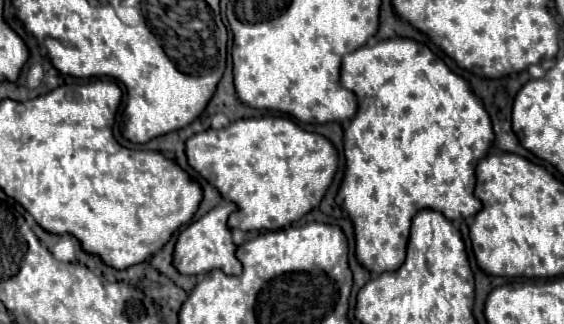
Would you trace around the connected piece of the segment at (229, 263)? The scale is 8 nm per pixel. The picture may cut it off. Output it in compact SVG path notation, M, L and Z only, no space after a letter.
M223 201L221 205L217 205L215 209L211 209L207 215L203 215L199 221L189 223L175 245L175 255L173 255L173 263L175 267L185 273L185 275L199 275L203 271L211 271L211 269L223 269L227 275L241 275L243 265L237 259L235 251L237 245L233 243L231 237L231 229L227 227L227 219L229 215L237 209L235 203L231 201Z

